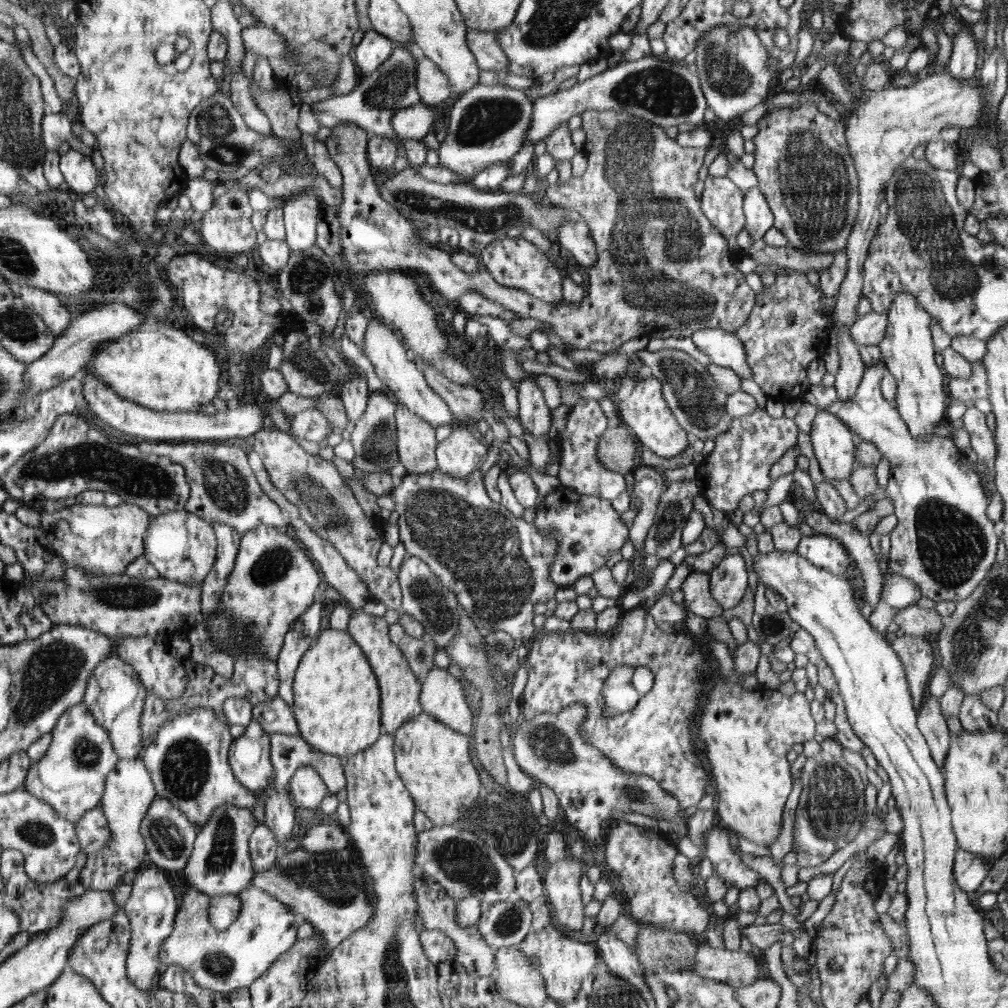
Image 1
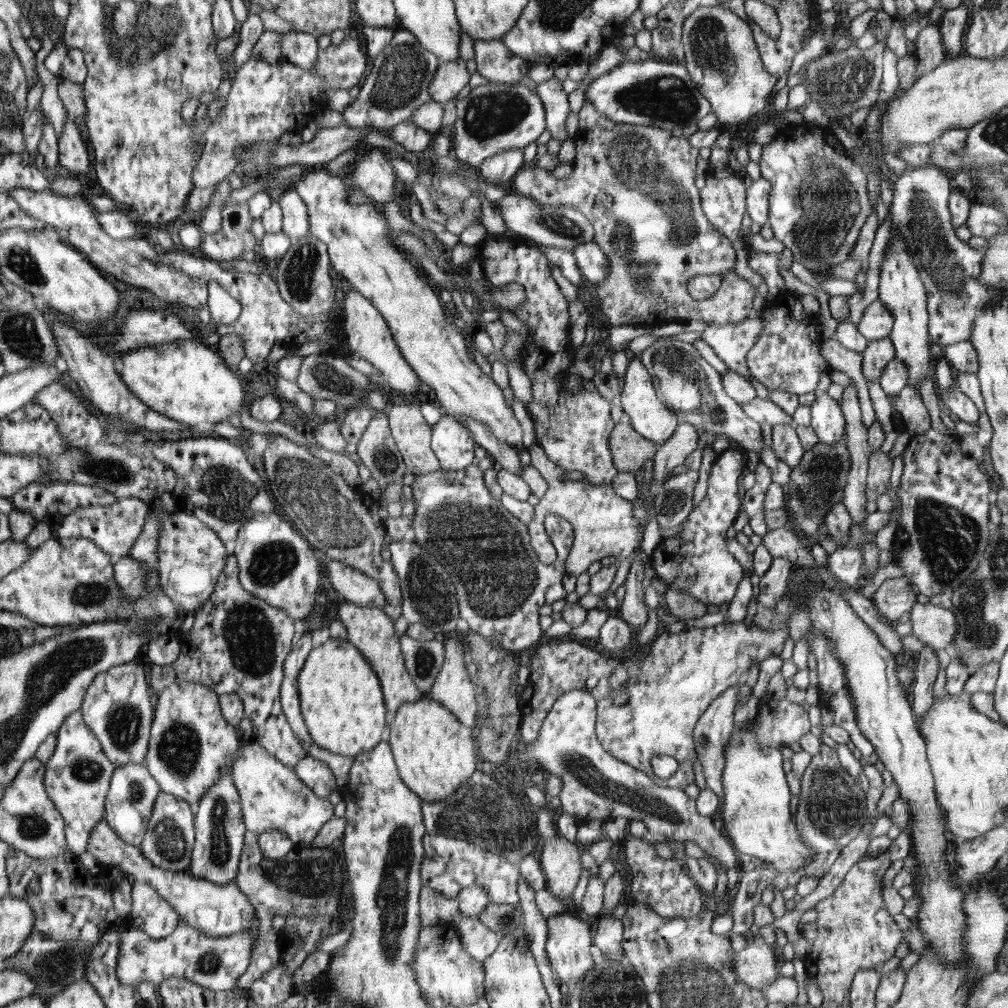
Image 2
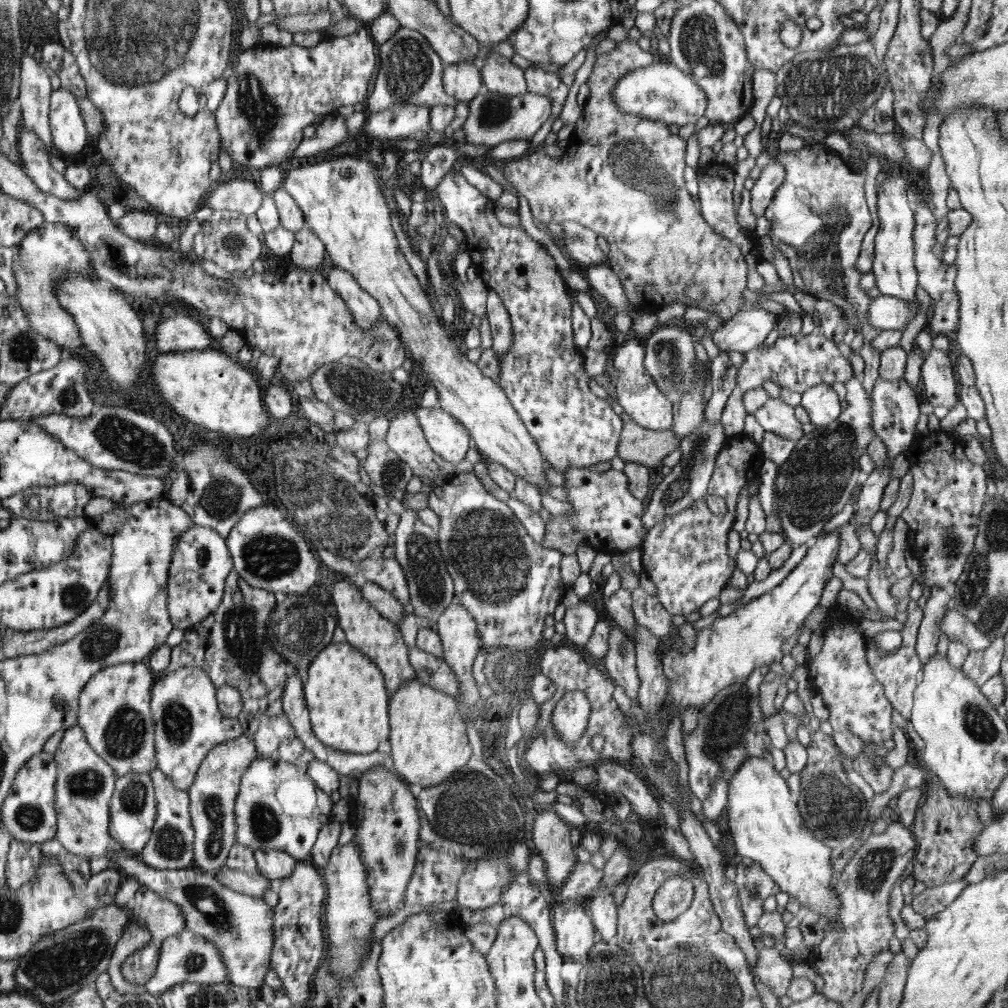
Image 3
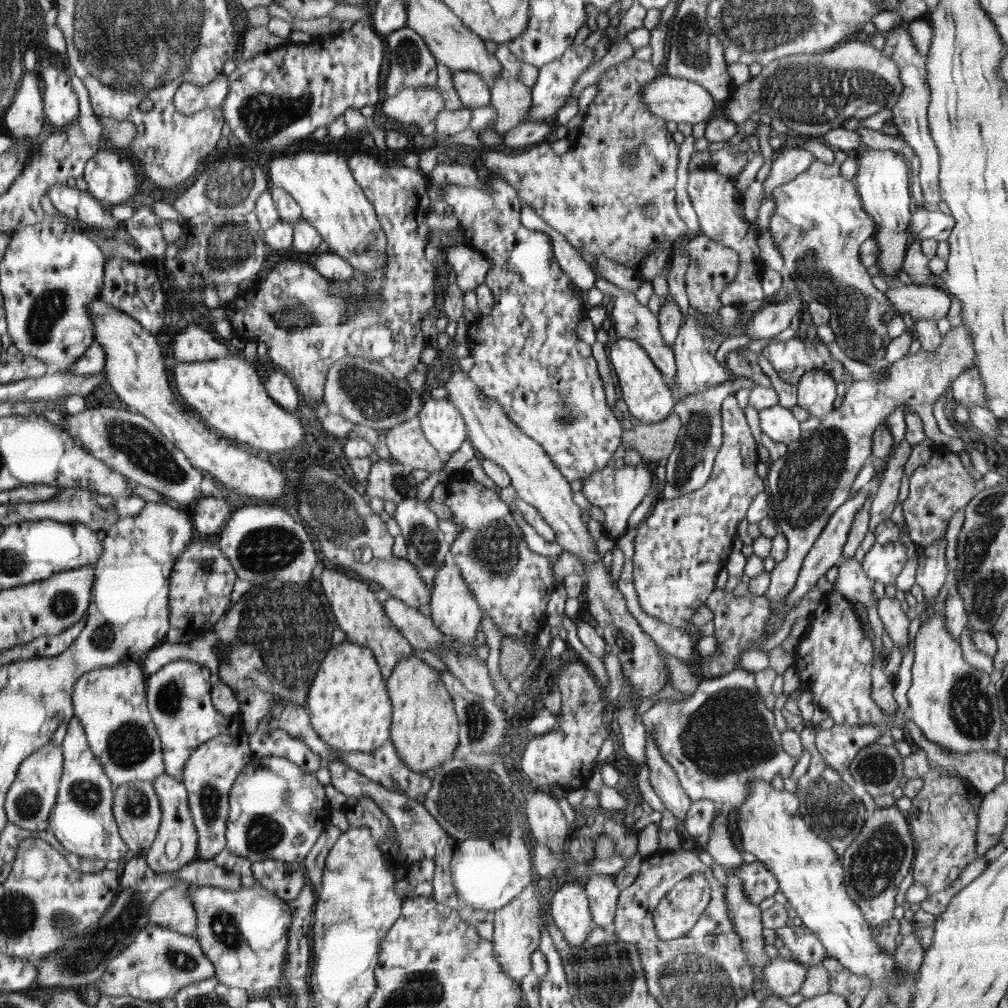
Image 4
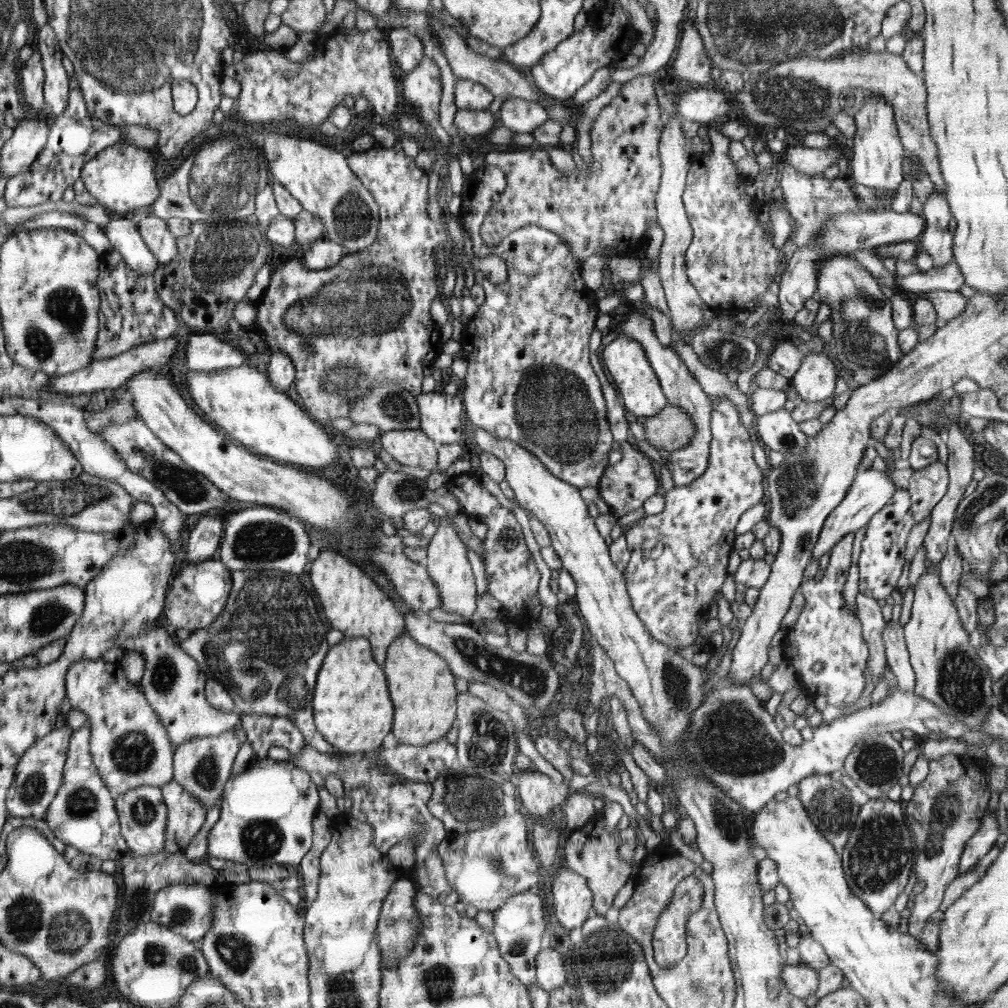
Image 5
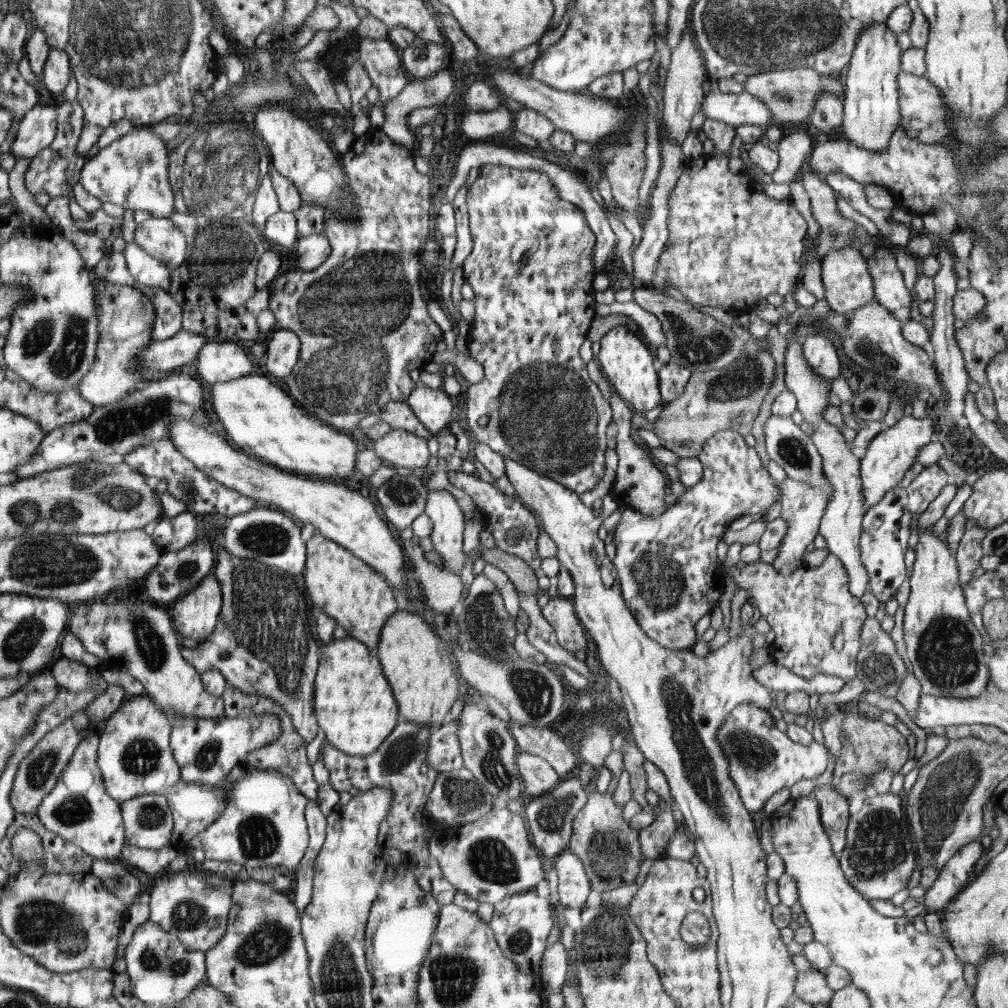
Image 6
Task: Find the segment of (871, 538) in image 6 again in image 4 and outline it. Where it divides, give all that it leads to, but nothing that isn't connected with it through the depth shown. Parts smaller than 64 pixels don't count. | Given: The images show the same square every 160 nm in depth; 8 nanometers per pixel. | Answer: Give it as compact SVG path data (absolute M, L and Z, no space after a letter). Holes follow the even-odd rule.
M900 533L898 540L890 544L874 543L862 560L861 567L874 583L882 581L884 586L888 586L895 582L907 559Z

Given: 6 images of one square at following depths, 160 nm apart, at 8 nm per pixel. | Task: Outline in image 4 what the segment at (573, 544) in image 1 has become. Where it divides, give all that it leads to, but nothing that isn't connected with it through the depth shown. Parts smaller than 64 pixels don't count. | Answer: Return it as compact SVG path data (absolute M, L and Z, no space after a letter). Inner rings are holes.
M643 461L636 466L624 465L622 468L606 466L598 472L594 472L588 478L583 479L583 494L594 506L599 506L605 514L603 526L603 536L610 538L613 542L618 542L620 534L626 534L628 518L634 512L634 508L644 500L652 486L652 474L648 469L648 462Z

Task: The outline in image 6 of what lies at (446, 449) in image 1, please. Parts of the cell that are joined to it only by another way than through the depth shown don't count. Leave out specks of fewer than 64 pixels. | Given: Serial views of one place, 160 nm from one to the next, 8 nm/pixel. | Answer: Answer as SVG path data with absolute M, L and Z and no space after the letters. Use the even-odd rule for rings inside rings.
M426 384L415 386L406 401L432 435L450 424L450 414L454 410L453 400L442 392L442 388L433 389Z

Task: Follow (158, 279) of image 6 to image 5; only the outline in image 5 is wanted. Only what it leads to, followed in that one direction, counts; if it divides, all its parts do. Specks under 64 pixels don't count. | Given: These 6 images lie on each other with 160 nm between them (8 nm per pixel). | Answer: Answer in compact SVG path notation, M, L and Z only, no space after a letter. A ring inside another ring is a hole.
M124 215L114 216L102 230L132 271L136 271L138 275L152 275L154 270L158 270L160 265L156 257L150 252L137 225L130 218Z

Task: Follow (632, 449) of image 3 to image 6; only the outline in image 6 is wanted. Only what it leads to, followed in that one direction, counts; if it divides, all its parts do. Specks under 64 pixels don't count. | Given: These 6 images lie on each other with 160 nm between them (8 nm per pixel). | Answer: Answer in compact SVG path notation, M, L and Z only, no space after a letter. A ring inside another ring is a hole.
M746 335L742 354L727 367L704 372L694 371L684 392L667 404L655 420L654 433L664 440L664 447L681 458L698 456L704 443L721 430L735 430L745 437L760 412L776 374L776 363L765 341Z

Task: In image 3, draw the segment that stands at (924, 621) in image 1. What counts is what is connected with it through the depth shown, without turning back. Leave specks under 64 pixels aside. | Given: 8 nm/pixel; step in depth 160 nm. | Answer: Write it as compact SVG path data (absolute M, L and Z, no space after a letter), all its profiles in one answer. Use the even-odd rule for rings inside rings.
M953 607L946 610L944 619L940 621L940 632L946 634L950 642L964 644L969 651L982 651L991 644L988 636L984 636L980 629Z

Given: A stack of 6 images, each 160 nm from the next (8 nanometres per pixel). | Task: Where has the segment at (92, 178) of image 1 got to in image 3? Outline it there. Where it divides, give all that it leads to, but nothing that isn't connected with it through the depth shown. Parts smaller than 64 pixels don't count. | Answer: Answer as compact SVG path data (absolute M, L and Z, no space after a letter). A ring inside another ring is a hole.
M64 86L51 92L49 124L54 147L60 156L77 158L86 145L89 132L77 96Z

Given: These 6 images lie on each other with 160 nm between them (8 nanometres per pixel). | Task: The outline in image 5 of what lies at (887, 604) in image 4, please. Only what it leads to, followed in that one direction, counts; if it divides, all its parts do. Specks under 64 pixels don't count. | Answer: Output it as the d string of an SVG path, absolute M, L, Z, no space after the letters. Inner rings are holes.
M887 616L886 627L882 632L885 656L890 670L898 679L898 686L904 693L913 693L915 672L910 663L910 654L904 637L904 627L892 622Z

